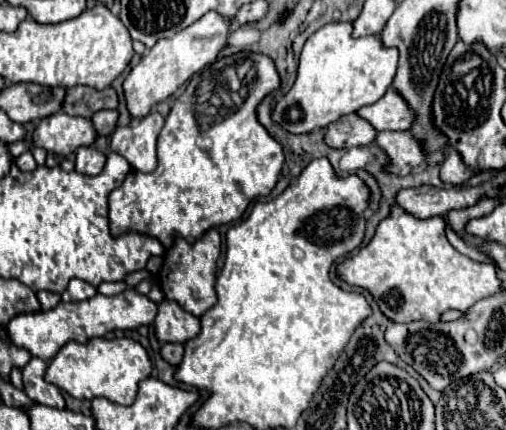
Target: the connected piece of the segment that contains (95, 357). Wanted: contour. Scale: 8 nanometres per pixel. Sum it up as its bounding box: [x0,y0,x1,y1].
[45,337,151,405]

